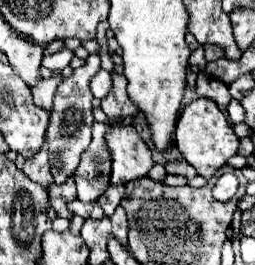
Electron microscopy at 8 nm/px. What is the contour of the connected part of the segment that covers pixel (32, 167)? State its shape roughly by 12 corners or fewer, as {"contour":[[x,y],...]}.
{"contour":[[48,144],[32,158],[18,154],[16,166],[30,180],[46,186],[52,182]]}

